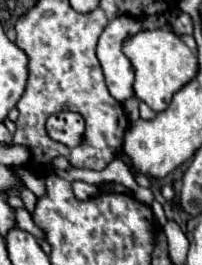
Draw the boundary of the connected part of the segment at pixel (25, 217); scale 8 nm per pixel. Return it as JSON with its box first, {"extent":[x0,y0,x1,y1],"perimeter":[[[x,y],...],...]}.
{"extent":[16,209,46,239],"perimeter":[[[18,209],[16,211],[16,227],[32,233],[36,239],[46,239],[44,237],[44,231],[34,223],[34,217],[26,209]]]}

